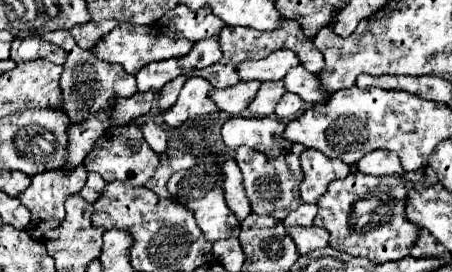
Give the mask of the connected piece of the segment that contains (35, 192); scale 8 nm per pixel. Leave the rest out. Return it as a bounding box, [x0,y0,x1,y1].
[18,164,86,240]

